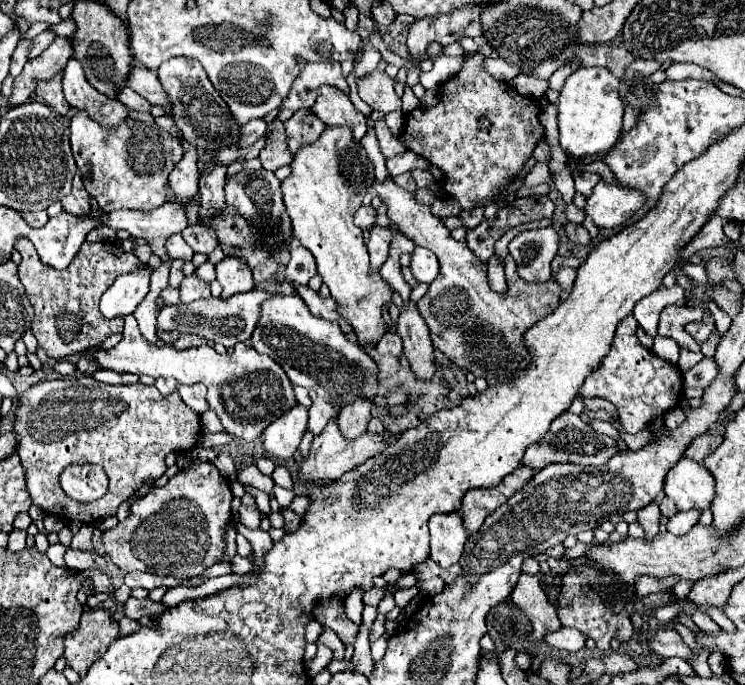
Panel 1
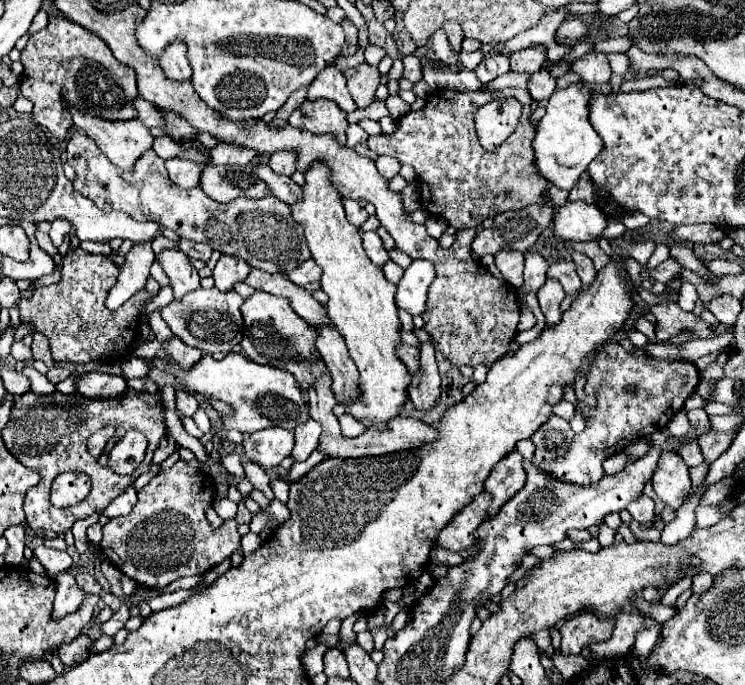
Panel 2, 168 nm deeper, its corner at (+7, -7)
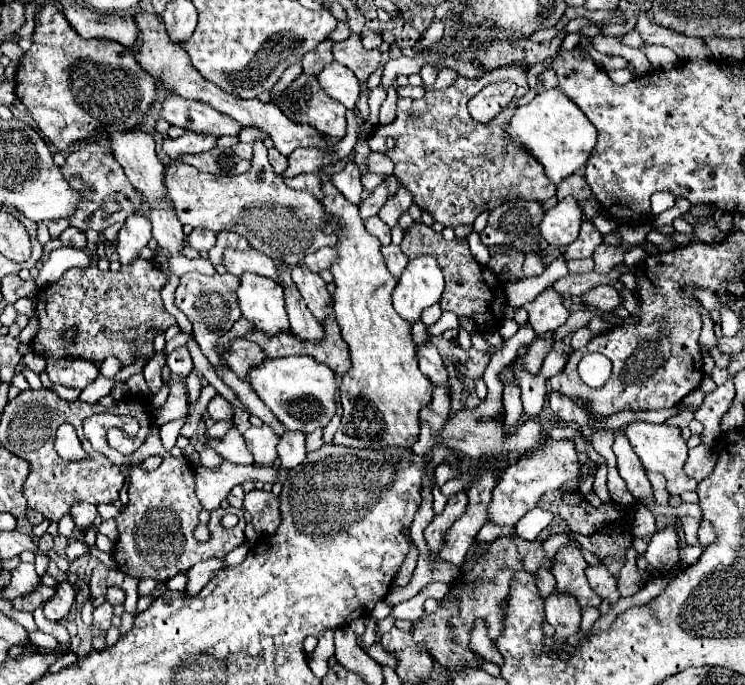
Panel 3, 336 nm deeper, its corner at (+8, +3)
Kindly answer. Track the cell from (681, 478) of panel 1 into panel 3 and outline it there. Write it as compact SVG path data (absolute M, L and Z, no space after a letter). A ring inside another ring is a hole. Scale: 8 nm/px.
M634 422L626 426L626 436L634 448L634 452L640 456L642 466L646 472L658 472L666 478L666 490L670 494L682 494L686 490L696 490L696 482L684 472L684 464L688 458L688 446L680 436L680 428L666 426L666 424L648 424L648 422Z

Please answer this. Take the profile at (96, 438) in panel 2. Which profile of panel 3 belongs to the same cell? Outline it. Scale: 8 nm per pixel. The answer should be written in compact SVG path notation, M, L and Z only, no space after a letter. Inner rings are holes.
M90 420L90 444L96 452L104 454L112 464L124 466L132 464L130 470L130 488L128 488L128 504L124 506L122 512L116 516L118 532L120 538L114 546L114 560L118 568L132 576L132 578L152 578L166 582L178 572L186 572L200 560L208 558L224 558L228 552L232 552L236 546L244 542L244 512L240 508L218 508L210 512L208 520L208 530L210 530L210 540L208 542L198 542L194 538L194 530L200 524L198 514L202 510L196 492L194 492L194 470L190 466L188 458L172 458L170 452L165 450L161 444L159 431L156 428L150 429L146 442L132 456L122 456L120 452L108 448L106 444L106 430L112 428L112 420ZM159 455L164 460L162 464L148 472L140 468L140 462L148 457ZM224 514L234 514L238 516L238 524L234 528L224 528L222 526L222 516Z

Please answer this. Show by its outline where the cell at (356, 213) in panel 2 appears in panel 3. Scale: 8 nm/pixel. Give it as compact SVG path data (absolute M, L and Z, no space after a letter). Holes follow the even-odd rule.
M346 160L346 168L338 174L334 174L330 178L330 182L346 196L346 200L350 200L352 204L360 204L360 196L362 196L362 182L360 182L360 170L354 162Z

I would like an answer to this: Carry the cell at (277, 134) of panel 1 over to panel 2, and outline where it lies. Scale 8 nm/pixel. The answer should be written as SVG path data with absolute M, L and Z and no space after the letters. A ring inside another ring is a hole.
M267 164L255 168L255 174L271 188L271 192L273 192L279 200L283 200L283 202L287 202L287 204L295 204L295 200L299 200L299 196L303 196L301 186L297 186L297 184L295 184L291 178L287 178L287 176L275 174Z

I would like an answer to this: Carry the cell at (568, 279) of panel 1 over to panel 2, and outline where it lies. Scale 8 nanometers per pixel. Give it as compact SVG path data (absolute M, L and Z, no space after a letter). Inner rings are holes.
M547 280L545 286L537 292L537 296L539 296L541 312L545 314L545 320L547 320L547 328L553 328L561 320L559 304L565 298L565 292L557 280Z

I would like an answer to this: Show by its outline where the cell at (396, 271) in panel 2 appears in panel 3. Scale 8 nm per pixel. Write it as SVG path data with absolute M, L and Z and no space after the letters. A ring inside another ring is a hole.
M396 244L382 246L382 254L384 254L384 260L386 260L386 266L388 266L390 274L392 274L394 278L400 278L402 270L404 270L406 264L408 264L408 258L402 254L400 246L396 246Z

